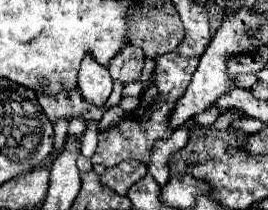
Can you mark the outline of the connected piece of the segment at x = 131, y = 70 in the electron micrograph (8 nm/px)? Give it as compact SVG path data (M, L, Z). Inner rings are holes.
M127 44L109 64L109 74L113 82L119 82L123 88L139 82L141 80L141 70L143 70L143 50L137 46Z

